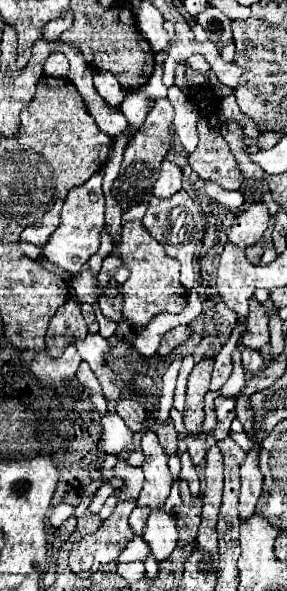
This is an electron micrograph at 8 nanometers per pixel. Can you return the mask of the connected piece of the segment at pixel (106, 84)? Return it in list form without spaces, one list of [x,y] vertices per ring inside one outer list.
[[[94,70],[94,88],[98,90],[98,94],[100,94],[110,106],[116,106],[116,108],[122,104],[122,100],[124,100],[126,94],[128,94],[108,70]]]

